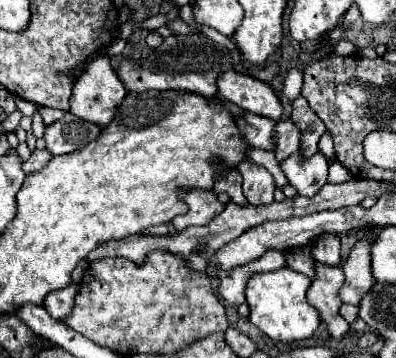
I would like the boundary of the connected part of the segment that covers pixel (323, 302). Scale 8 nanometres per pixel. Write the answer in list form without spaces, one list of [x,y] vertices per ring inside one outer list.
[[[314,262],[314,280],[306,292],[308,302],[320,312],[320,318],[328,324],[328,330],[334,338],[340,338],[348,332],[346,320],[340,316],[342,302],[338,300],[338,288],[342,286],[342,268],[340,266],[326,266]]]

